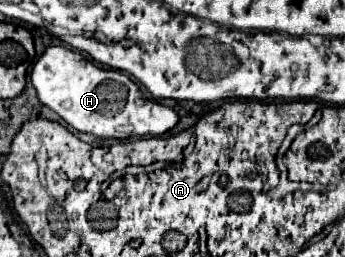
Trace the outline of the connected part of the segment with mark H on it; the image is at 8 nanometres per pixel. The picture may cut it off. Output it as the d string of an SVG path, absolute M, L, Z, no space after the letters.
M49 46L39 56L31 70L31 82L41 104L57 112L75 130L95 134L97 138L125 140L129 136L161 136L179 120L173 108L145 98L125 72L101 68L81 52L65 46Z

